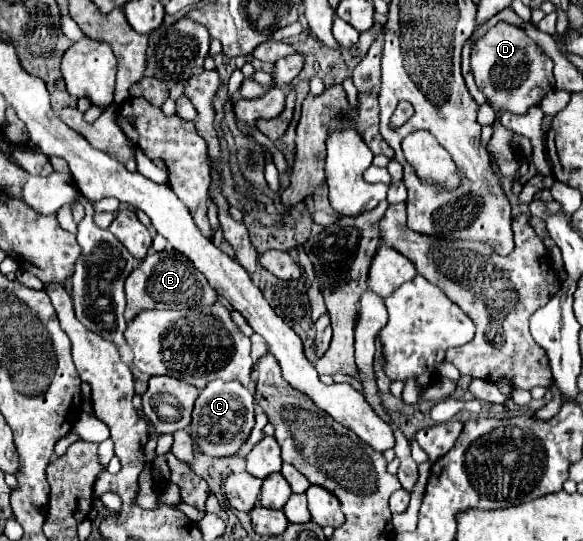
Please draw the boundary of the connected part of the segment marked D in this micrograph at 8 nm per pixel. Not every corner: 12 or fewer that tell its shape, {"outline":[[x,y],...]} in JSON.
{"outline":[[500,22],[474,42],[494,110],[526,114],[554,90],[554,62]]}

